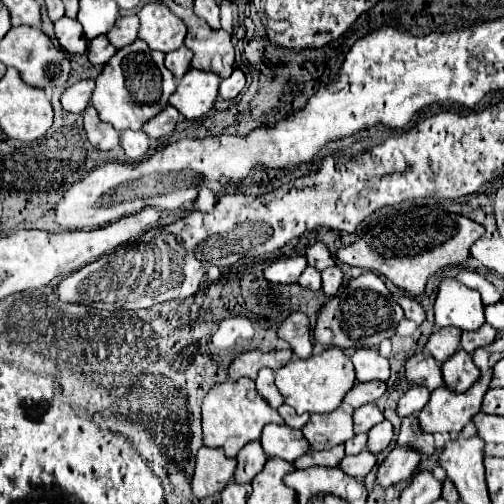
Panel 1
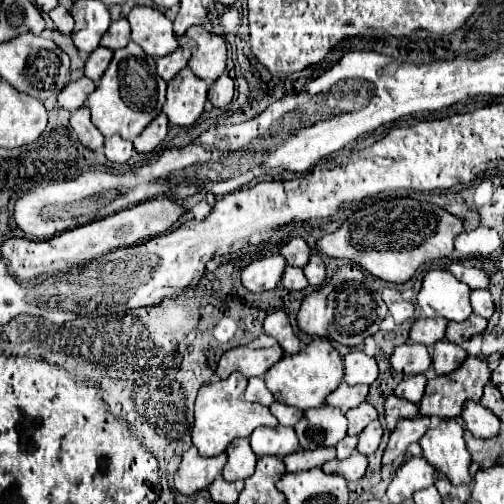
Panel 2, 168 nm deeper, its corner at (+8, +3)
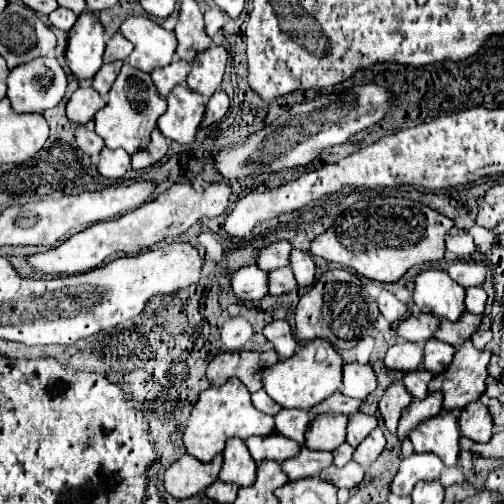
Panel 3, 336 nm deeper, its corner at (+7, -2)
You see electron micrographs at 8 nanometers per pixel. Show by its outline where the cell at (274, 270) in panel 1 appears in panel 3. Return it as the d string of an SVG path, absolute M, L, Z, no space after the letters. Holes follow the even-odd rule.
M257 265L241 267L233 277L231 287L239 299L263 299L269 291L269 273Z

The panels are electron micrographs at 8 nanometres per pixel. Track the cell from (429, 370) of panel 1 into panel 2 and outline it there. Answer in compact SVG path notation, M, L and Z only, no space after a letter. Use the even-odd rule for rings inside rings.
M404 342L394 348L390 356L390 364L396 372L404 376L414 376L414 374L424 374L432 366L430 350L424 344L414 344L414 342Z

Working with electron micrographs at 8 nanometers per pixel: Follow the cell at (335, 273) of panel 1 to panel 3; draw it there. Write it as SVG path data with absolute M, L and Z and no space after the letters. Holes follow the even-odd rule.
M293 249L291 269L293 269L295 279L301 287L311 287L315 283L315 263L307 251Z

